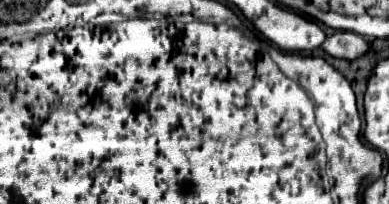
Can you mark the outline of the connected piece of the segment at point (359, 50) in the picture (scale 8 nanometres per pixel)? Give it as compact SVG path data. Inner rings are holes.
M336 33L324 41L324 51L332 57L344 57L344 59L358 59L368 53L370 43L364 41L360 35L354 33Z

